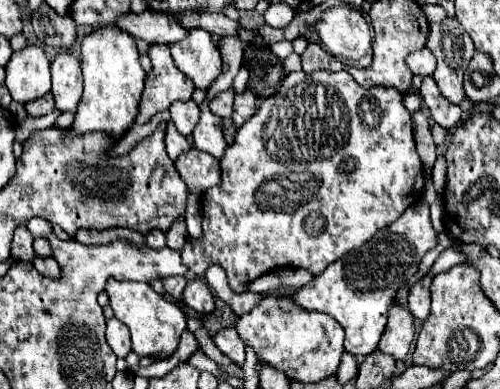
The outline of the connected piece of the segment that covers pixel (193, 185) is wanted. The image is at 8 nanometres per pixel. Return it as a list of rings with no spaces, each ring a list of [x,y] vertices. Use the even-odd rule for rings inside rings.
[[[192,147],[188,153],[180,155],[174,165],[190,193],[204,193],[206,189],[220,185],[220,165],[210,153],[202,153]]]

